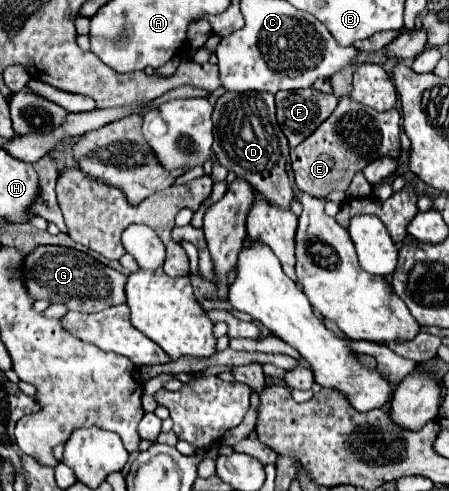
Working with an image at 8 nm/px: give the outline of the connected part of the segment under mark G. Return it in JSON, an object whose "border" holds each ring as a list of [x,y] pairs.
{"border":[[[37,246],[25,260],[25,278],[29,294],[39,300],[51,300],[53,304],[65,304],[77,312],[101,312],[109,306],[123,304],[127,276],[97,262],[93,256],[61,248],[61,246]]]}

